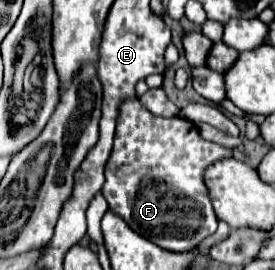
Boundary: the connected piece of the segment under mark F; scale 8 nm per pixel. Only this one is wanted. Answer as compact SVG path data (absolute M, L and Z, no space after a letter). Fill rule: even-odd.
M138 97L124 99L118 107L114 149L106 163L102 195L108 207L136 233L166 251L186 253L196 249L218 225L204 183L204 171L208 165L230 157L232 149L202 139L192 121L184 117L158 117Z

